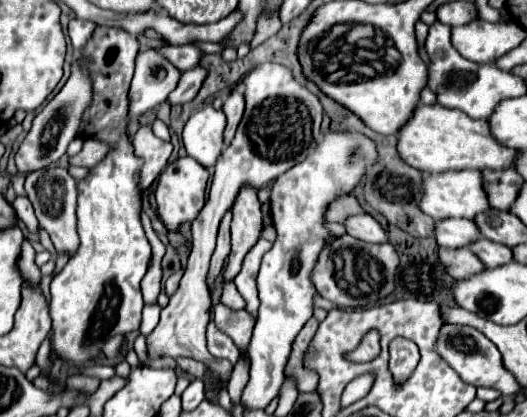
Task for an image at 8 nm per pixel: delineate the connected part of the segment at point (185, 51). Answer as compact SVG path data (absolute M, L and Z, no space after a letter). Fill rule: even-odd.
M196 44L188 46L162 46L158 48L178 70L190 70L198 66L198 60L202 60L202 50Z

